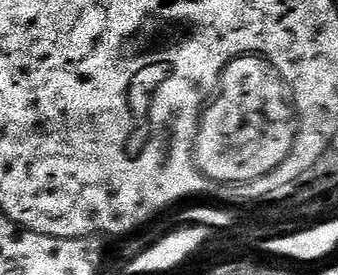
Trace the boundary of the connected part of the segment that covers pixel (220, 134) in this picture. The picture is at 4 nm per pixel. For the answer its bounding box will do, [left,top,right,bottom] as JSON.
[195,54,297,181]

